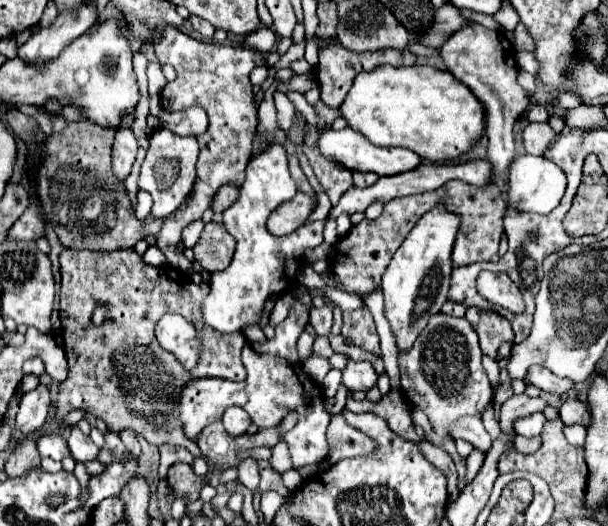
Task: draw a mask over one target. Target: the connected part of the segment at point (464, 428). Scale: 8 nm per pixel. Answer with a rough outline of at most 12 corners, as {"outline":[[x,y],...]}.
{"outline":[[478,414],[464,416],[452,438],[464,438],[474,448],[490,450],[490,434]]}

